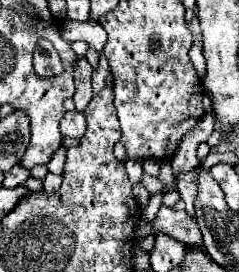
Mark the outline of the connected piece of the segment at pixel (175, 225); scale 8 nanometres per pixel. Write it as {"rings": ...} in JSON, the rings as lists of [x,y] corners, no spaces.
{"rings":[[[162,206],[158,216],[152,222],[142,220],[138,224],[138,238],[146,238],[150,234],[164,232],[188,248],[202,248],[202,234],[196,226],[196,220],[188,216],[184,210],[172,210]]]}

